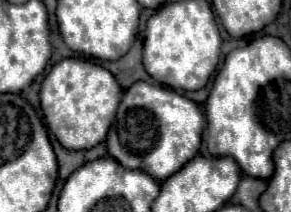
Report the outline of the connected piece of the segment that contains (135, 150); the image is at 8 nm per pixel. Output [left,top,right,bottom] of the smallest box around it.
[106,82,204,182]

